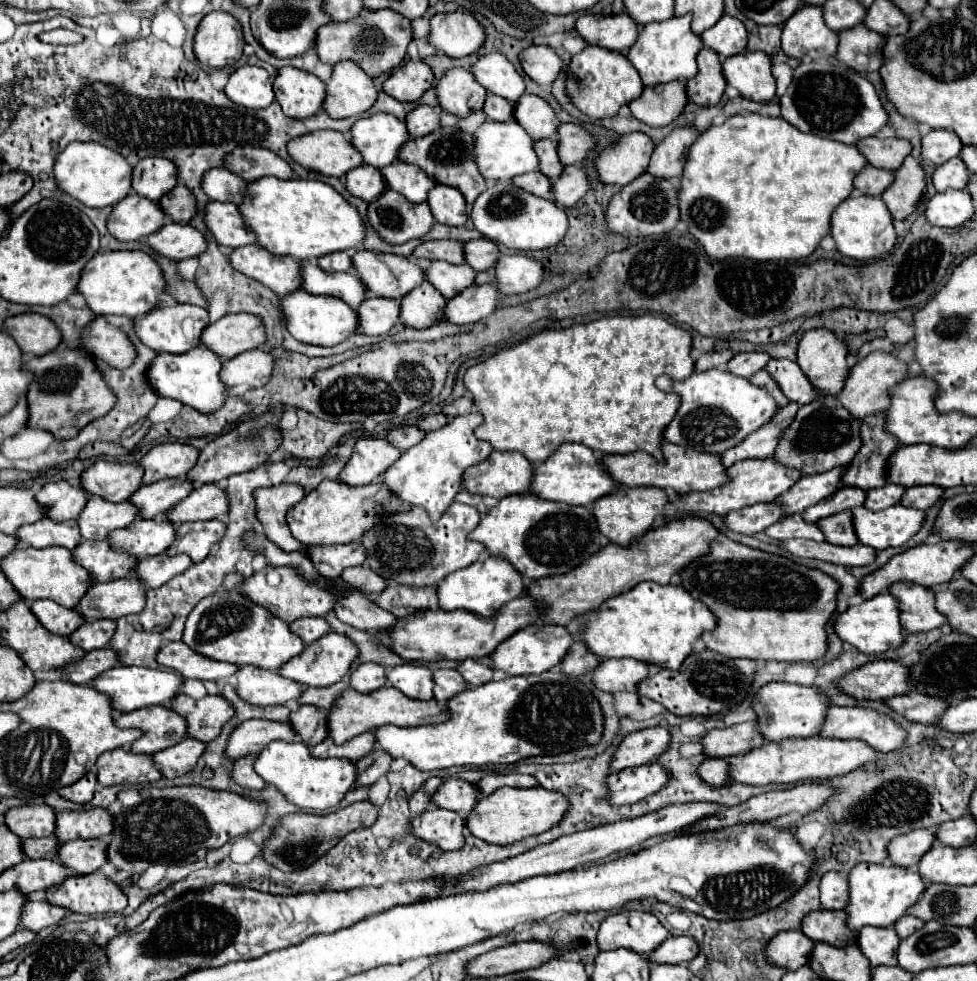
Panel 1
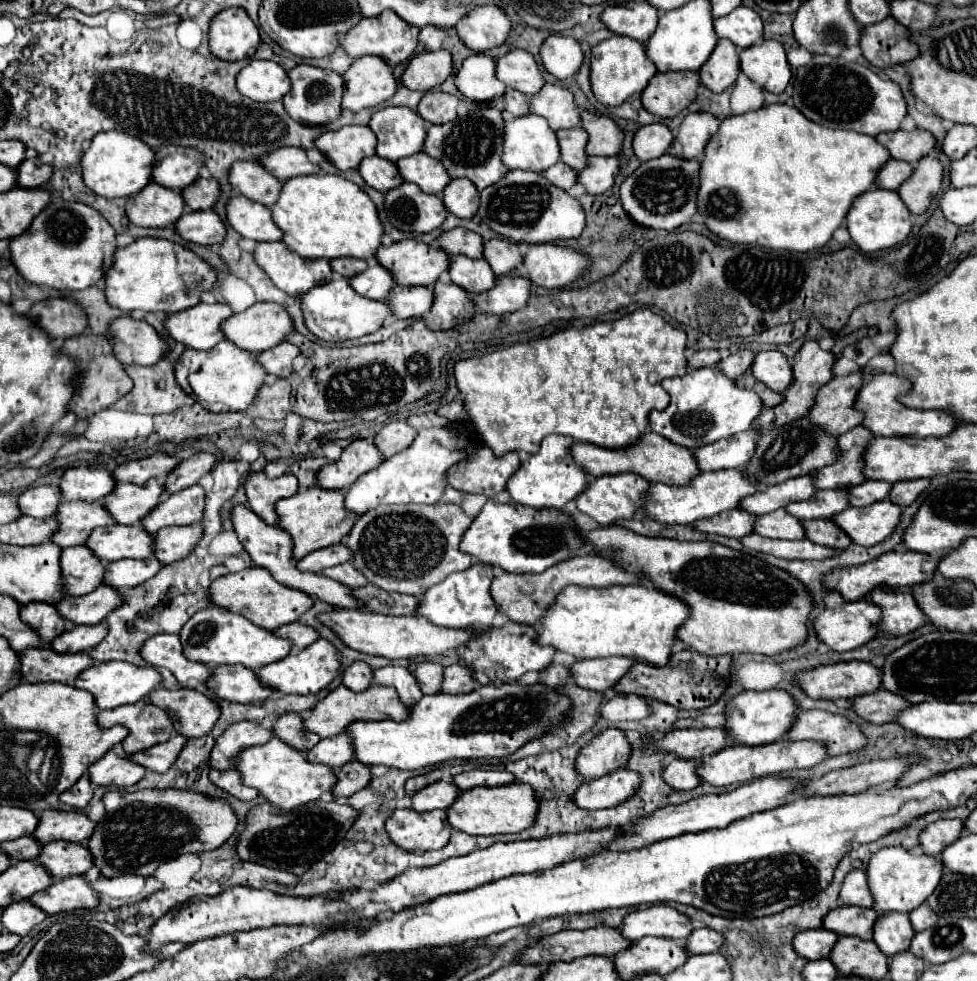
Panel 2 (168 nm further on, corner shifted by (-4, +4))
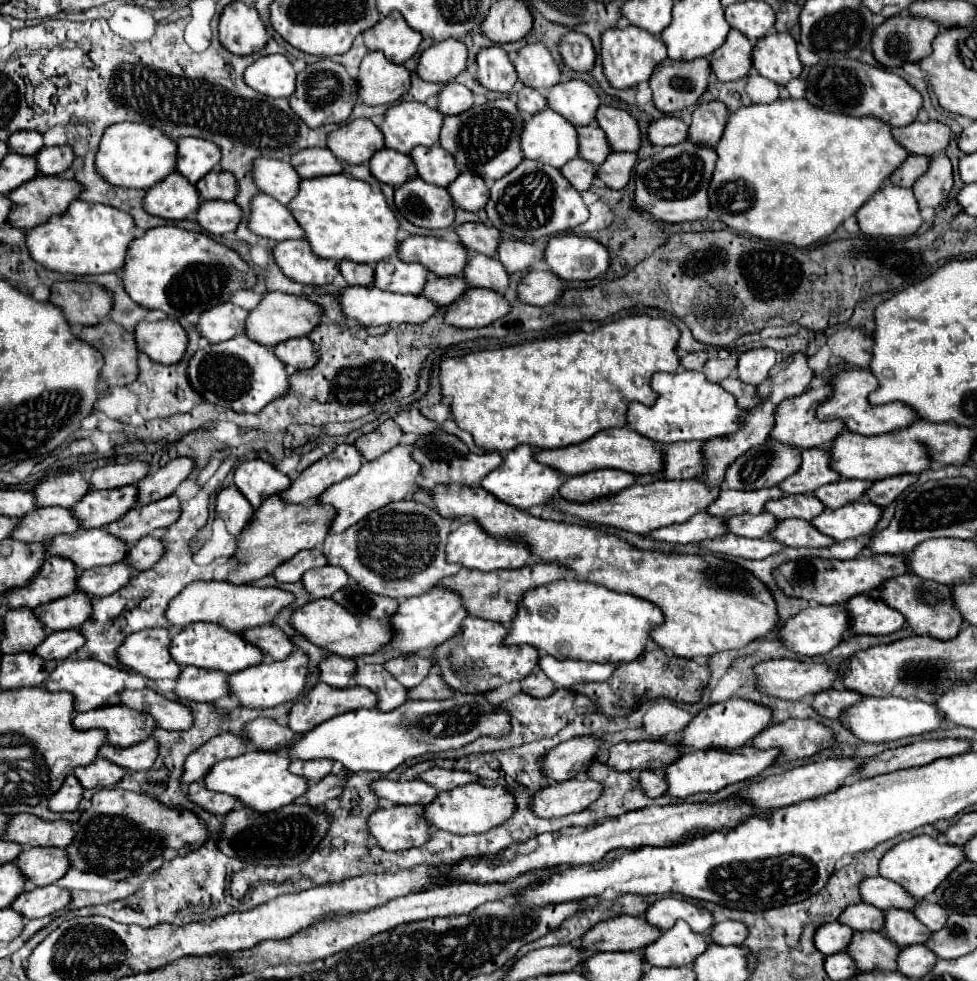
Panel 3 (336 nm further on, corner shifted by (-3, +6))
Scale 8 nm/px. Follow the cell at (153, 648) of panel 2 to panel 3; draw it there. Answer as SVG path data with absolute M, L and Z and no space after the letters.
M144 629L126 637L116 657L128 671L136 671L152 681L176 679L180 667L172 661L168 645L168 629Z

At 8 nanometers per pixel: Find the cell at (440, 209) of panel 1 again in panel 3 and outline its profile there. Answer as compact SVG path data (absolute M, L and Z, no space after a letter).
M460 173L450 185L448 191L454 203L466 211L478 213L488 201L488 185L476 173Z

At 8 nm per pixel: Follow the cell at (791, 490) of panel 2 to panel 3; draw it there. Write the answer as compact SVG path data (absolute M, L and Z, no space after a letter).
M722 487L720 497L716 497L716 501L708 505L706 511L720 519L728 519L734 515L744 515L744 513L756 515L764 511L764 503L768 499L776 499L782 495L784 493L778 487L760 489L760 491L730 491Z

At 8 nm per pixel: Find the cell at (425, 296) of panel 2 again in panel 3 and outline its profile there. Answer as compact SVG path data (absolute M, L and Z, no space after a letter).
M438 277L426 283L422 295L436 301L442 307L452 305L462 297L462 293L468 289L468 283L464 277Z

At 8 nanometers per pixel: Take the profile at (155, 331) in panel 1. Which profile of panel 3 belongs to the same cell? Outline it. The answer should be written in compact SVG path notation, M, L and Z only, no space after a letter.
M220 303L214 309L208 309L200 315L198 321L198 333L210 343L226 341L236 335L246 333L246 317L248 311L234 305L234 303Z

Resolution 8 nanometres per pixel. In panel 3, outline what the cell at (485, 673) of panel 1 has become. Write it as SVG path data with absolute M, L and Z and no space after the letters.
M432 671L420 685L408 689L408 699L448 699L452 689L442 681L442 677Z

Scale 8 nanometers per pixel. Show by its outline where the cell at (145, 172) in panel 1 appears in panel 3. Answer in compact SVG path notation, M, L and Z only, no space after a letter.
M186 137L178 141L176 171L180 171L192 183L198 183L206 173L218 167L220 159L220 147L214 141L198 137Z

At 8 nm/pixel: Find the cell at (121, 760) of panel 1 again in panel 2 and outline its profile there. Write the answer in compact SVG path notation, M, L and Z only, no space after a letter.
M107 751L97 763L91 765L89 773L93 785L107 787L131 787L145 777L145 769L139 763L133 763L129 757L121 757L115 751Z

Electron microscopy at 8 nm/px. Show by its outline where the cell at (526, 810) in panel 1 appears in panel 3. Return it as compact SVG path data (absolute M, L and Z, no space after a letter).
M468 783L464 787L456 787L450 791L440 791L436 795L436 801L424 807L424 817L428 817L428 825L456 833L456 835L468 835L468 833L486 833L488 829L502 825L516 809L512 793L508 793L504 787L482 787L478 783Z

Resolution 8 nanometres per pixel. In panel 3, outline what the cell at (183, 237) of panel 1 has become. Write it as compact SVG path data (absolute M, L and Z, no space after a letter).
M204 201L196 213L196 221L208 235L234 233L242 219L242 209L234 201Z

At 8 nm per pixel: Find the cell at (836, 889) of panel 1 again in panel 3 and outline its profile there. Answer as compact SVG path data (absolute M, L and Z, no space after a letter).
M884 877L864 879L862 885L860 885L860 893L862 893L862 901L866 901L866 903L882 909L882 911L892 909L892 907L896 907L896 909L914 909L916 903L920 903L920 901L916 901L916 897L908 897L908 893L904 893L904 889L900 889L900 885L896 885L894 881L884 879Z

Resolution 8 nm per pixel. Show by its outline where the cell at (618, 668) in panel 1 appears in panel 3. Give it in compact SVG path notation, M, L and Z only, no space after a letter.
M542 655L538 667L546 673L546 677L556 687L570 687L574 683L586 681L606 681L612 671L616 669L614 663L588 663L588 661L574 661L574 659L554 659L552 655Z

